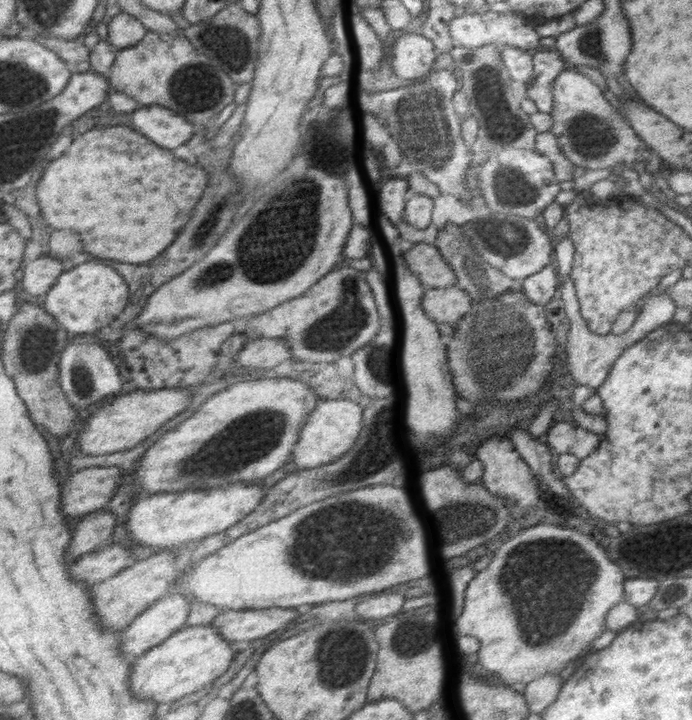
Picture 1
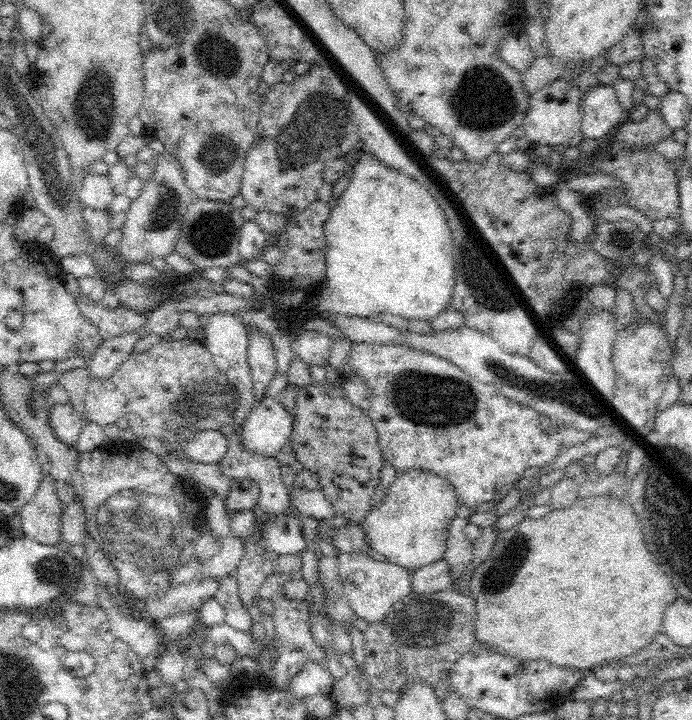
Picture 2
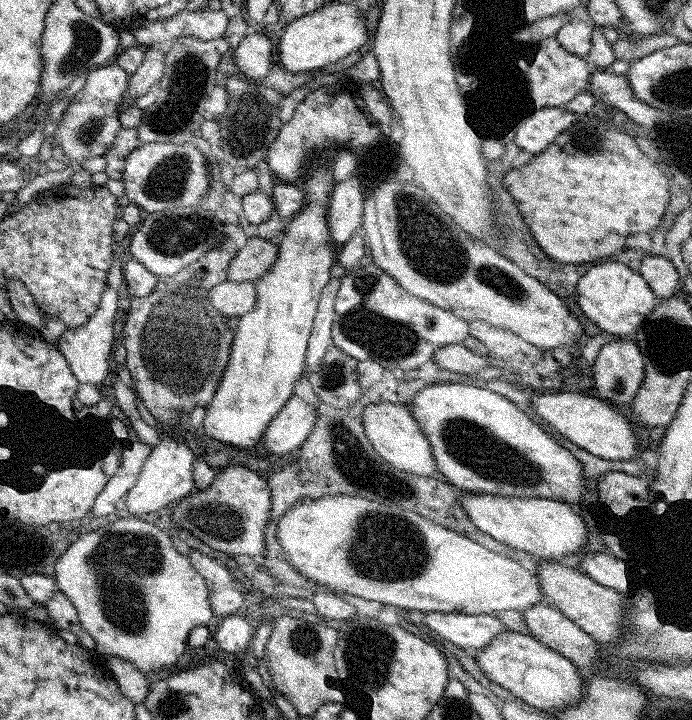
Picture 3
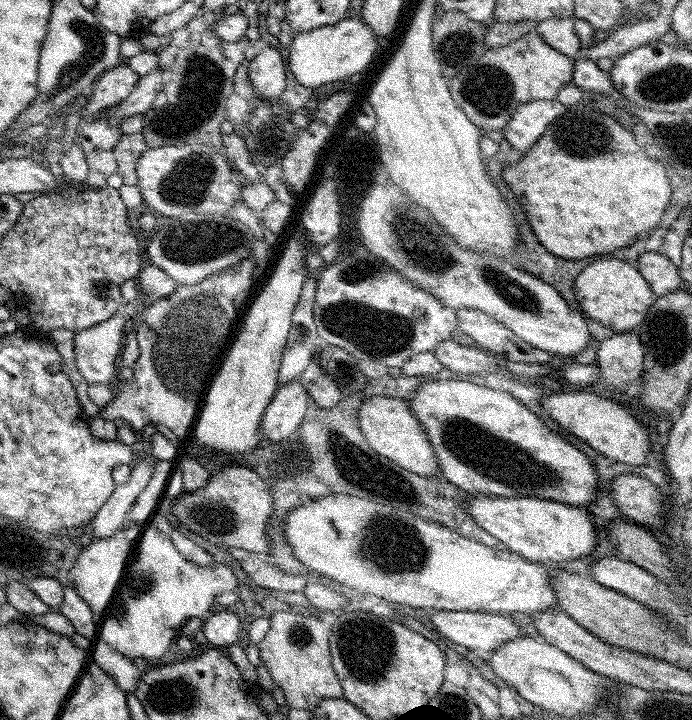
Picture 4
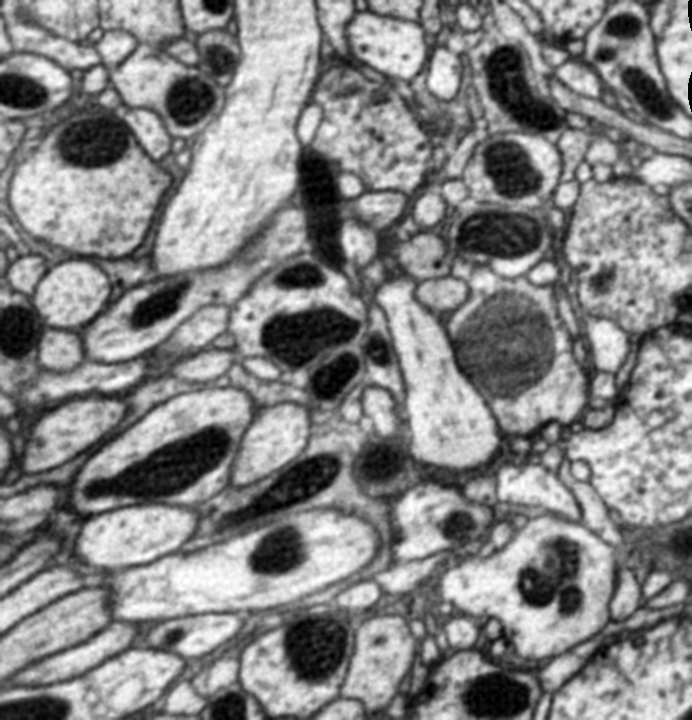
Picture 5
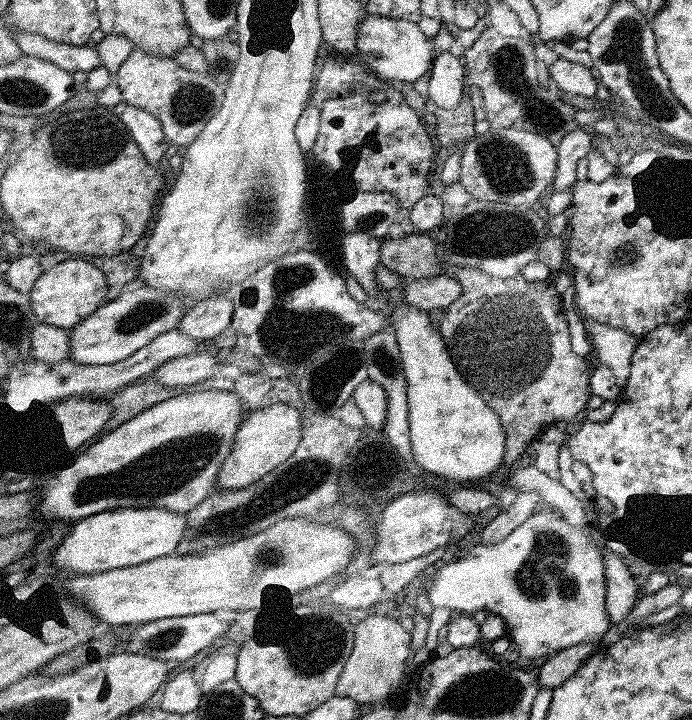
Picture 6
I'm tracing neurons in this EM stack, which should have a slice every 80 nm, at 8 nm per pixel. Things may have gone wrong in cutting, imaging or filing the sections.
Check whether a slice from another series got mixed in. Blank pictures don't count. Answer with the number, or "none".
2

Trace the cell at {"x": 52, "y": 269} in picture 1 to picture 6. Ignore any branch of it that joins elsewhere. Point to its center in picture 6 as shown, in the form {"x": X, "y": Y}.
{"x": 23, "y": 274}

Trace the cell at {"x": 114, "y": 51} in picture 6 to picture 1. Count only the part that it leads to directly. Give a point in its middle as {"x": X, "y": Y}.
{"x": 124, "y": 32}

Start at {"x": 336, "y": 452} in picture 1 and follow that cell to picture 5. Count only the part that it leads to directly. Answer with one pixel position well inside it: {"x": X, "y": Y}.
{"x": 280, "y": 433}

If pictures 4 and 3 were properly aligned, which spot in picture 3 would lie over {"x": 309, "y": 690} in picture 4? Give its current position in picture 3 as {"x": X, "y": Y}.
{"x": 316, "y": 693}

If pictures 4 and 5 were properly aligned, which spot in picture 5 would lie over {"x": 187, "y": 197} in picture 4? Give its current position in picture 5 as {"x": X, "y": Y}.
{"x": 518, "y": 190}

